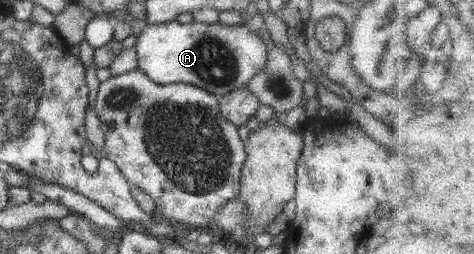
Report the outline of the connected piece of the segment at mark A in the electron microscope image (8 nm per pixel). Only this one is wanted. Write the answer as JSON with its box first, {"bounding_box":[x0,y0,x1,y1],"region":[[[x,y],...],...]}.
{"bounding_box":[134,21,267,99],"region":[[[171,21],[167,23],[145,26],[134,45],[137,55],[137,66],[135,69],[142,71],[149,81],[156,85],[188,84],[203,89],[215,99],[223,95],[241,89],[246,86],[247,81],[258,71],[265,67],[267,51],[265,50],[265,39],[259,34],[250,31],[246,25],[236,24],[221,26],[218,23],[203,24],[191,22],[181,25]]]}

